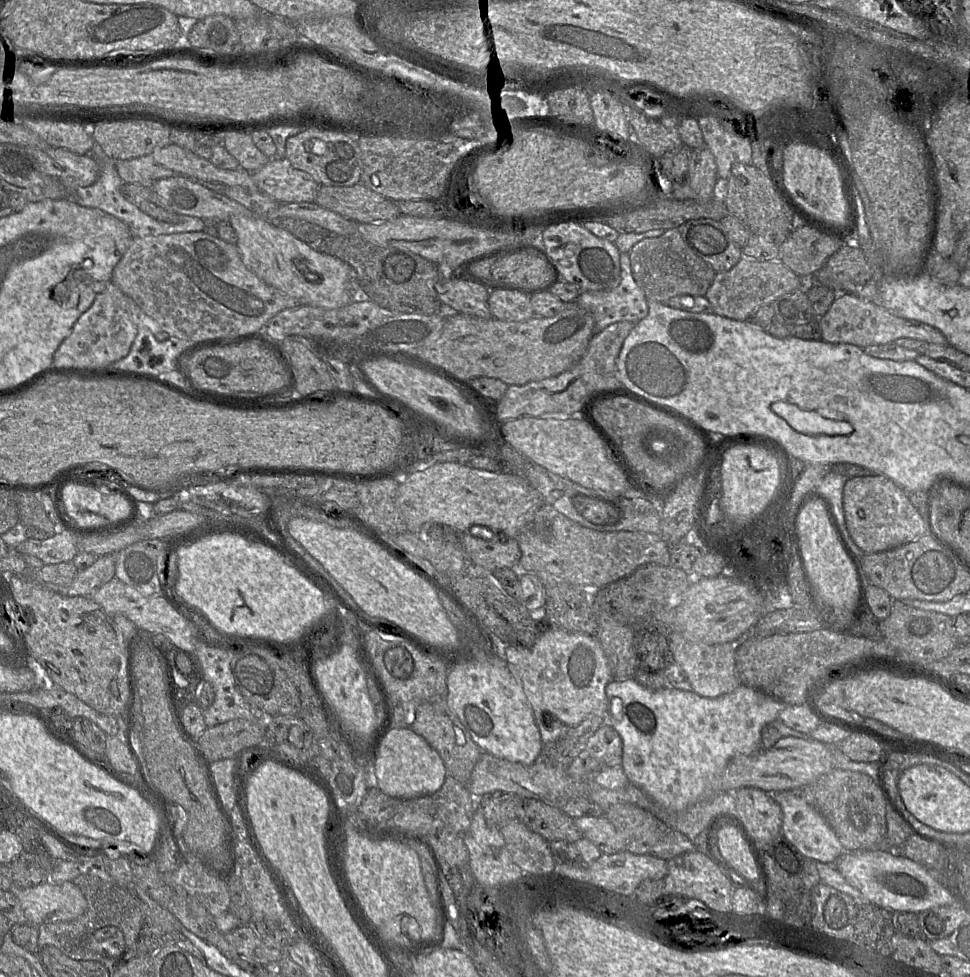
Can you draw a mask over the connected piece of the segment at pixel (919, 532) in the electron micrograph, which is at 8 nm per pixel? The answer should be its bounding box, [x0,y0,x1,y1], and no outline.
[843,475,926,553]

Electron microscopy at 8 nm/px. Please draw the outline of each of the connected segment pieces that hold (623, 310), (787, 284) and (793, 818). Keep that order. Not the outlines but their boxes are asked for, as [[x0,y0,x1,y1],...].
[[575,229,665,334],[705,257,813,320],[769,791,845,864]]

